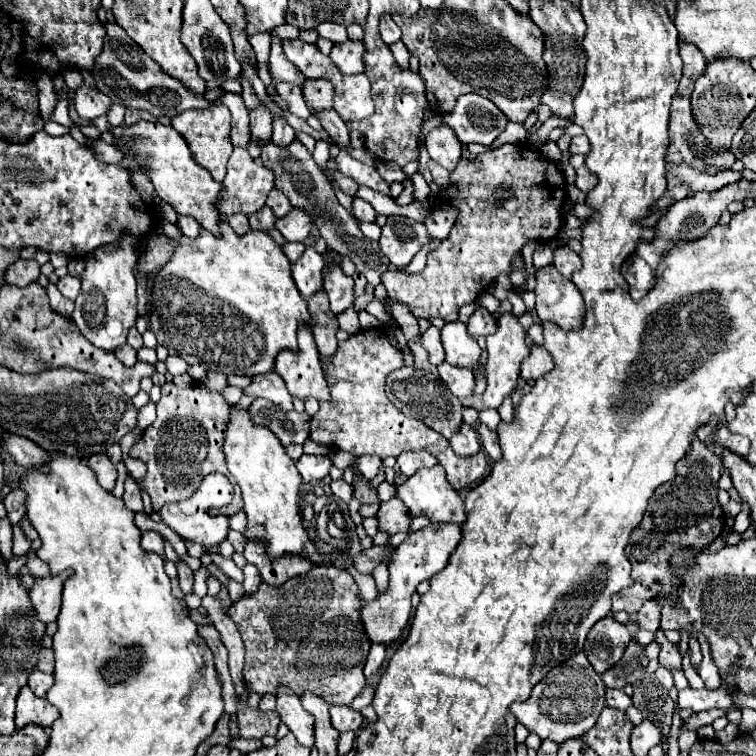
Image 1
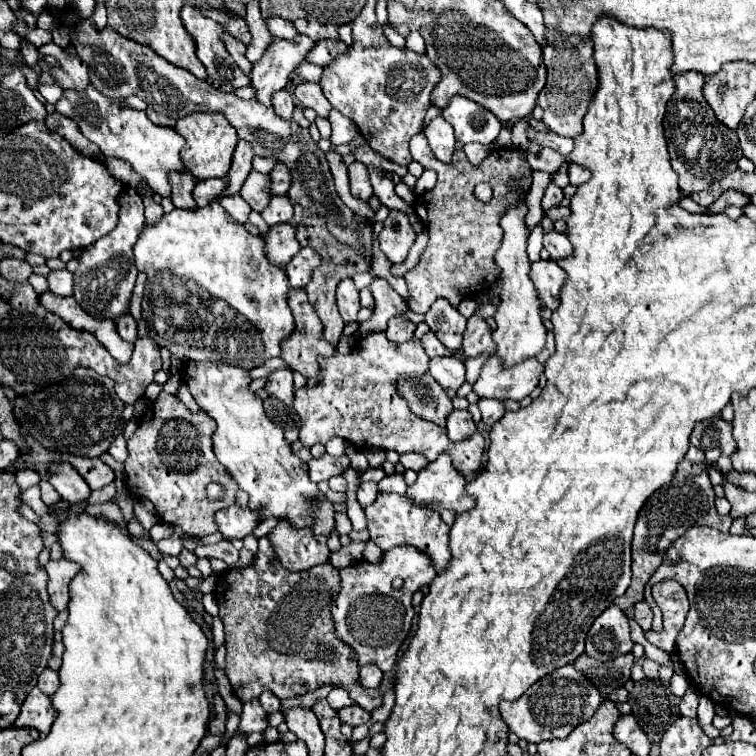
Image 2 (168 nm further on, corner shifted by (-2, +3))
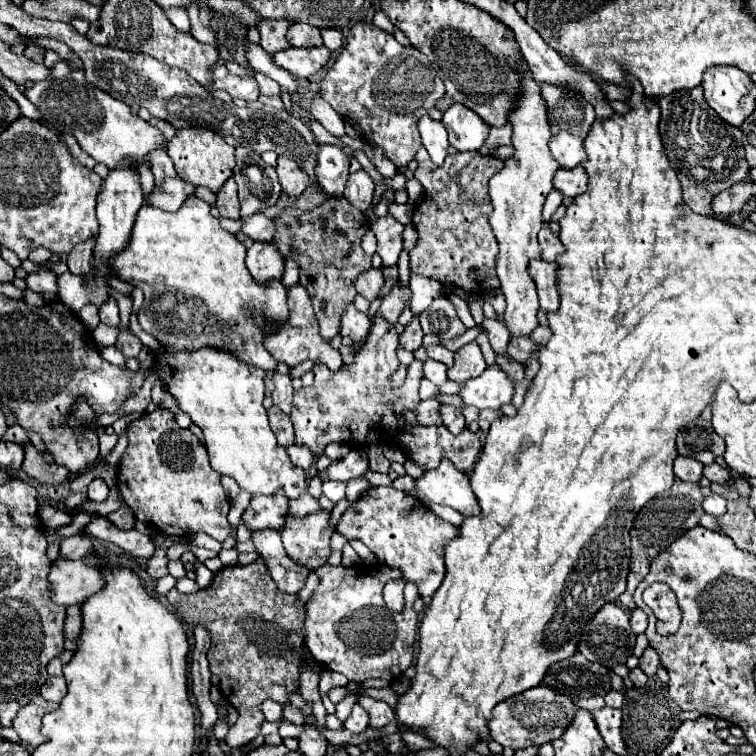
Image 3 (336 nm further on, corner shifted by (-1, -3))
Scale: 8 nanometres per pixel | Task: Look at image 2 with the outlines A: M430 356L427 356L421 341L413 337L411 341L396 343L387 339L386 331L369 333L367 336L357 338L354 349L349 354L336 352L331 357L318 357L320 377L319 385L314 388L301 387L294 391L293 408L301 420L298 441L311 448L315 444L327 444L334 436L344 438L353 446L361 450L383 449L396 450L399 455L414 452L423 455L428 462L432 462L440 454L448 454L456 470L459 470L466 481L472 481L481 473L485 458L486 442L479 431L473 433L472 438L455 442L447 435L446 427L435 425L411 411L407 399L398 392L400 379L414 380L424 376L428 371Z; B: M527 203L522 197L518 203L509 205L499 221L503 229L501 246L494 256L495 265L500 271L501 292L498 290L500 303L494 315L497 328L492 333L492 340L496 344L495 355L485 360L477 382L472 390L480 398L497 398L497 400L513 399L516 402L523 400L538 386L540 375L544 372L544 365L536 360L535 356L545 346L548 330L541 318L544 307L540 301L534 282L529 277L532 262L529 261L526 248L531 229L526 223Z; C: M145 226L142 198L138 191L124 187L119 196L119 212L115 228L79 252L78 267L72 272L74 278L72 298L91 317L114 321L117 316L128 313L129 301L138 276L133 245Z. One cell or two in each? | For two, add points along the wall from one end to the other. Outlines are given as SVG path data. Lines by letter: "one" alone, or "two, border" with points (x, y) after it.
A: one
B: two, border (495, 354), (507, 366), (526, 357), (534, 357)
C: one

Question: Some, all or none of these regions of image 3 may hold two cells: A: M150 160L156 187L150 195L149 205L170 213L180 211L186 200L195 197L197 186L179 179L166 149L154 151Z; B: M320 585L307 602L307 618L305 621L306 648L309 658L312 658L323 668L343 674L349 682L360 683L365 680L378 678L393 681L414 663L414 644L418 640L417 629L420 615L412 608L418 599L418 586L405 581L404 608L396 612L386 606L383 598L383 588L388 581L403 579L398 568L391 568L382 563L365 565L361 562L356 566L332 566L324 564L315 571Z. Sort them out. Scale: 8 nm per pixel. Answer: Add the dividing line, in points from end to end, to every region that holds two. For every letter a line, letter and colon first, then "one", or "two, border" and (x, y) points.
A: two, border (177, 177), (167, 177), (160, 186), (156, 186)
B: one

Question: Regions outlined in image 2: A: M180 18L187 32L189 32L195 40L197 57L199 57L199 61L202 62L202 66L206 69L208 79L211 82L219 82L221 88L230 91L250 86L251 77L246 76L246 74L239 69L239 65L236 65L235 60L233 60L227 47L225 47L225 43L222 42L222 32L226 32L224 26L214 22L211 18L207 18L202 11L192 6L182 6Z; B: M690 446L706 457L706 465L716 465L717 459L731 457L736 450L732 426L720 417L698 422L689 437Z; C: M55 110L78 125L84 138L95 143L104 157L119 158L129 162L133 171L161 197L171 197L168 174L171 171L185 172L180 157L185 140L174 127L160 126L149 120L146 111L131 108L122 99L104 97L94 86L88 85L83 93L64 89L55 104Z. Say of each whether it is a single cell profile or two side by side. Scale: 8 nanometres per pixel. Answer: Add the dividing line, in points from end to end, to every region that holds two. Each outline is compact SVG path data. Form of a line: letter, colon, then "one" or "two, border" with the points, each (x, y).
A: one
B: one
C: one

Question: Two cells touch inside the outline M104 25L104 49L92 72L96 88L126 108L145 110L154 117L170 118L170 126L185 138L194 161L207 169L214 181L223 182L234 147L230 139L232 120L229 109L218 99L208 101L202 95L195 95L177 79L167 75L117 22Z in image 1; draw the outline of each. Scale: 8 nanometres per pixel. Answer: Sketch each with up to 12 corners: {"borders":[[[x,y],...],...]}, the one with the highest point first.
{"borders":[[[105,23],[92,76],[114,103],[172,118],[219,103],[195,95]],[[221,102],[170,118],[194,161],[224,181],[234,146]]]}

